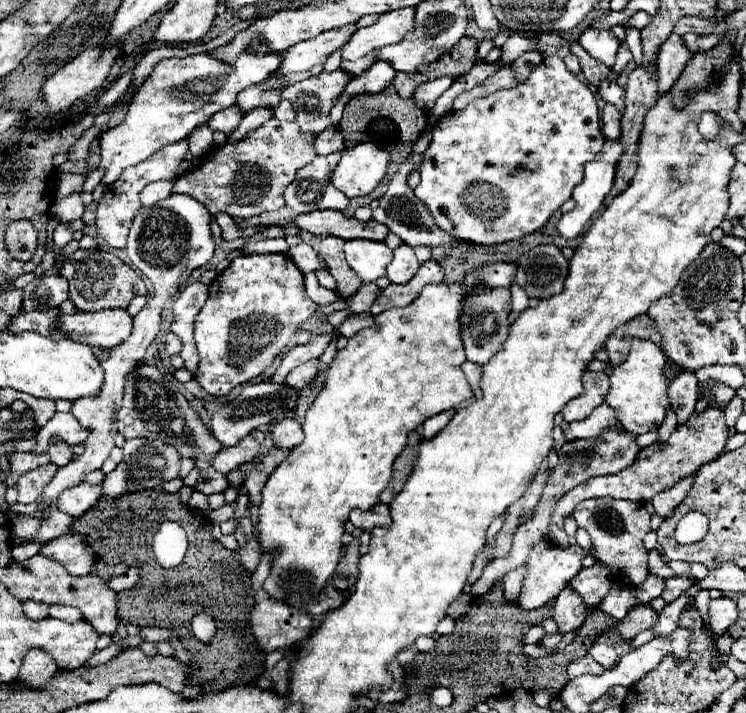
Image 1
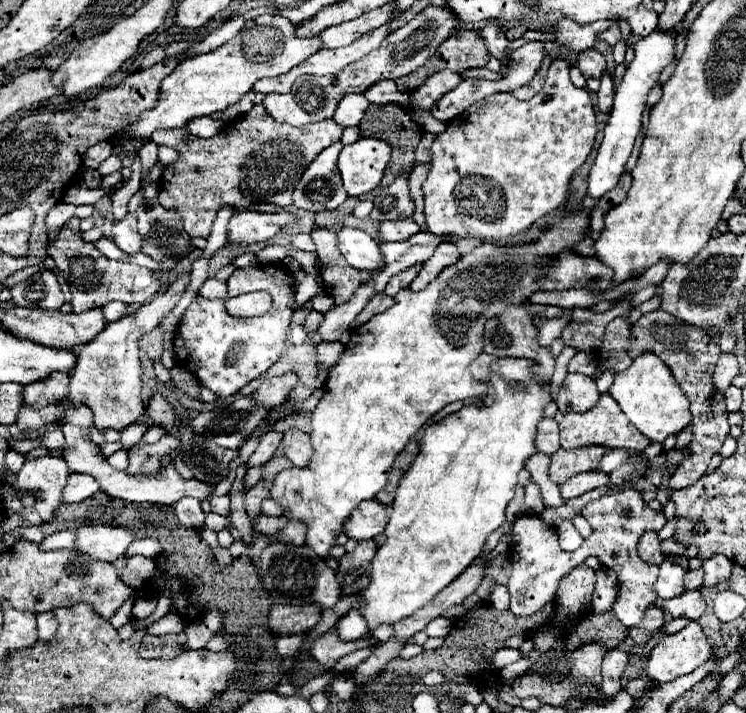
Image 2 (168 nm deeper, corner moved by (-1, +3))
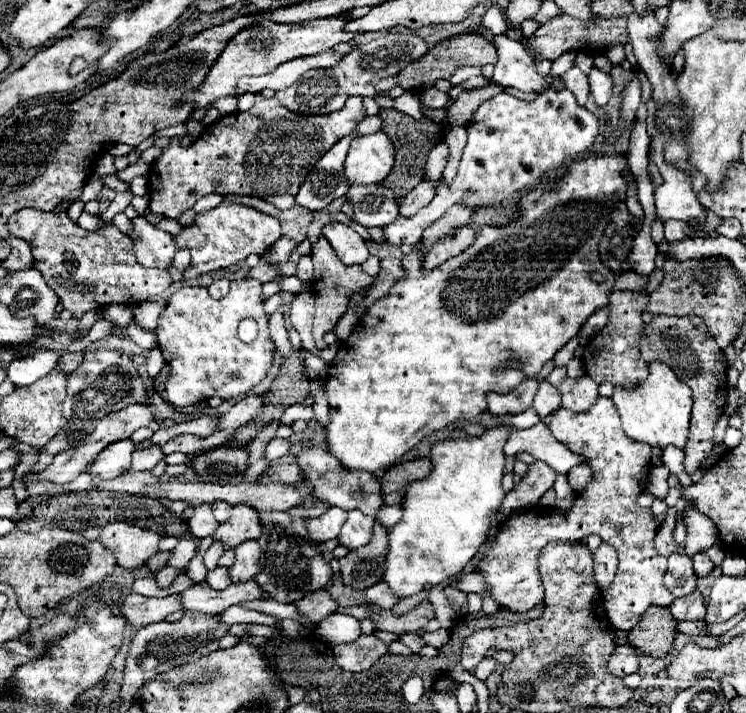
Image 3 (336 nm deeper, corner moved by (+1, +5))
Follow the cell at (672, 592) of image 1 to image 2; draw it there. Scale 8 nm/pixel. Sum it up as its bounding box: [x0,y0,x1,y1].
[686,568,704,590]

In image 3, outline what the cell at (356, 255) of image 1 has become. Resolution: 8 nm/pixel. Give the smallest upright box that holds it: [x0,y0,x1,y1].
[322,222,370,266]

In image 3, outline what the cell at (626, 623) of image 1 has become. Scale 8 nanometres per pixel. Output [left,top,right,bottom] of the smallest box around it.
[628,606,676,658]

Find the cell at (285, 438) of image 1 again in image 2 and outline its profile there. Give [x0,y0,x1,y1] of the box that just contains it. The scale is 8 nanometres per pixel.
[282,428,314,468]

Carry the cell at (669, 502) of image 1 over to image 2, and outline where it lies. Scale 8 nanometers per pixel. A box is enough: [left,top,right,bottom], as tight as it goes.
[632,310,730,490]

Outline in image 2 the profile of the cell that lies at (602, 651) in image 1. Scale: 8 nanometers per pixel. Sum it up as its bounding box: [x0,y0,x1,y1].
[602,648,628,696]

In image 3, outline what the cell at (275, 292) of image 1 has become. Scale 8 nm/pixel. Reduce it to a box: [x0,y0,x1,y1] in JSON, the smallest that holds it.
[156,280,276,406]

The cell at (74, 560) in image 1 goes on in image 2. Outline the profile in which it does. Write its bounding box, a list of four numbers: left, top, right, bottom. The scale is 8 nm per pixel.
[76,526,136,562]

